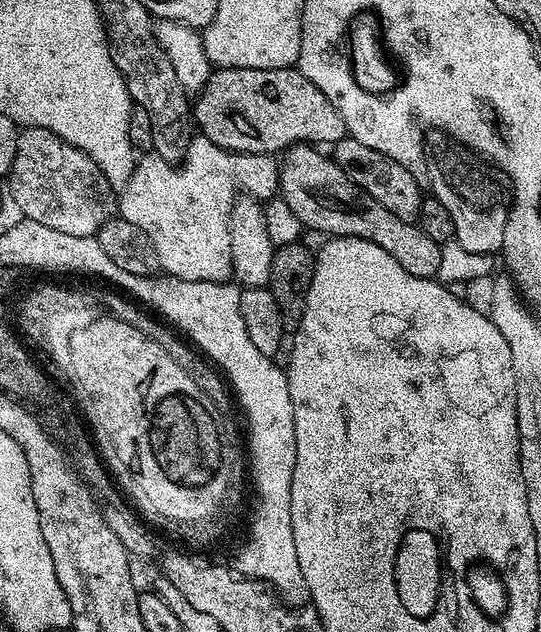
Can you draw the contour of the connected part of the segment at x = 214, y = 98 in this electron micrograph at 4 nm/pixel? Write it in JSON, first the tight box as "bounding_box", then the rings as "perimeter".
{"bounding_box":[193,67,349,155],"perimeter":[[[221,67],[212,70],[204,85],[193,99],[193,123],[198,134],[209,137],[213,145],[226,151],[237,151],[240,155],[265,155],[268,153],[283,153],[288,147],[297,143],[312,145],[334,145],[337,141],[348,138],[349,132],[345,125],[345,117],[303,75],[302,70],[295,67],[282,67],[281,69],[233,69]]]}

